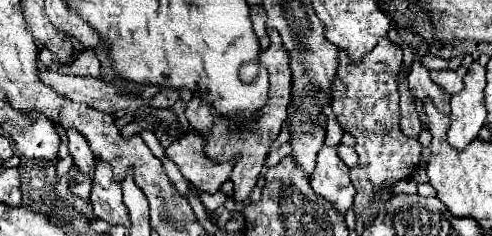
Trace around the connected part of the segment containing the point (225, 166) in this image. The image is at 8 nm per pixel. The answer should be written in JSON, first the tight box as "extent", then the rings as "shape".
{"extent":[164,131,232,193],"shape":[[[194,131],[180,135],[164,151],[164,157],[174,161],[182,175],[204,193],[216,193],[232,173],[230,163],[216,163],[204,155],[204,139]]]}

